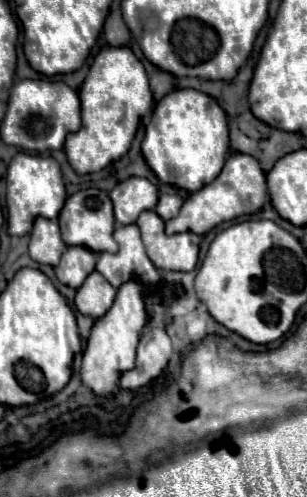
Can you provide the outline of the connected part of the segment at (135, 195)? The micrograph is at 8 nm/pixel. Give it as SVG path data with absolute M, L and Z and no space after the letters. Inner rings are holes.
M130 177L110 191L114 203L114 217L120 225L130 225L146 209L154 209L158 189L144 177Z

